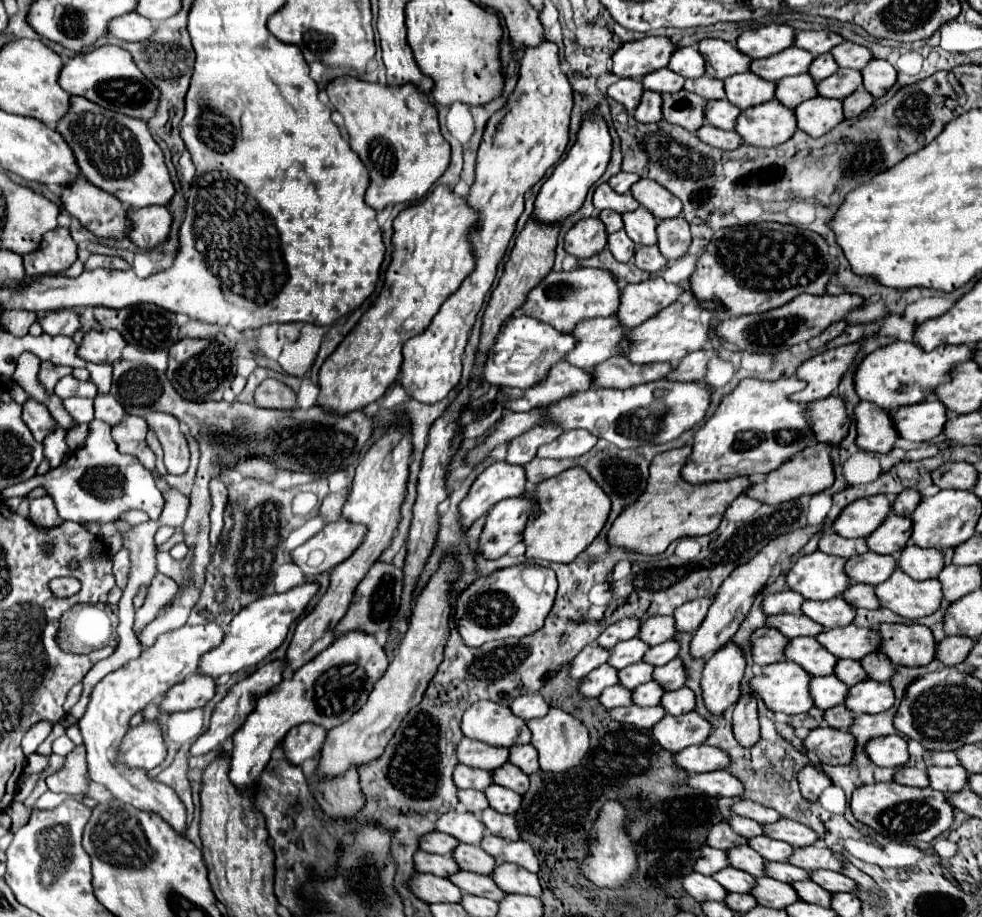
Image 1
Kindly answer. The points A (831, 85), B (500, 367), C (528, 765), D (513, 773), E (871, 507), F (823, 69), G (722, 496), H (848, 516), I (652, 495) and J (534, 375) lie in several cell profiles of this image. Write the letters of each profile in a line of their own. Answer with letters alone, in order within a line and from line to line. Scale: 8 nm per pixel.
A
B J
C
D
E H
F
G I

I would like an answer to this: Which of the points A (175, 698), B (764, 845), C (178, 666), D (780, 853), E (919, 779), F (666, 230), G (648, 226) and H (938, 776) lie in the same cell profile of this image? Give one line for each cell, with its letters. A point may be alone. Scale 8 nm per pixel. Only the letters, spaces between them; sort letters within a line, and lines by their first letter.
A
B D
C
E
F
G
H

